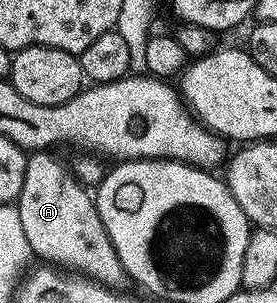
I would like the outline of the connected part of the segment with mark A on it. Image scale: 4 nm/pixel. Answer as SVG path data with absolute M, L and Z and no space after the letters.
M35 151L28 156L25 187L21 187L17 202L32 254L43 260L40 262L78 273L90 281L99 281L108 287L122 286L125 281L123 264L117 259L117 251L101 223L92 194L53 154L51 151Z

